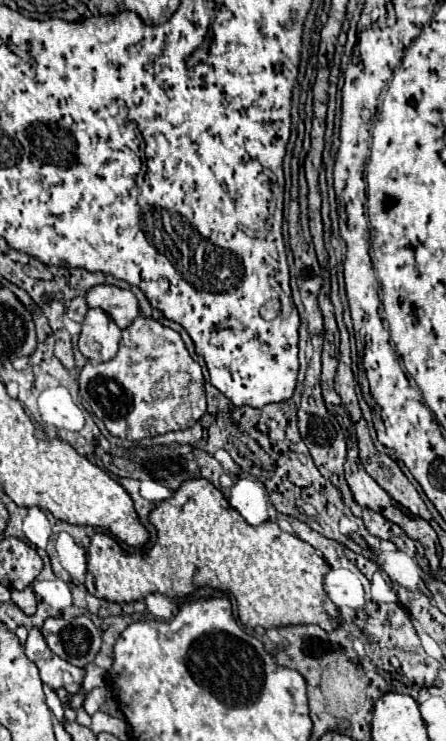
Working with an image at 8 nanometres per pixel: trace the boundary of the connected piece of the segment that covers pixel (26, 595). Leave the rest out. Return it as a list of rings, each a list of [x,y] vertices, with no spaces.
[[[31,586],[18,591],[12,591],[12,601],[26,613],[26,615],[34,615],[36,613],[36,598]]]

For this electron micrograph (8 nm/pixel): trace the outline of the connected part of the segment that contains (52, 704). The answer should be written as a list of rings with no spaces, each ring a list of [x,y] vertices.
[[[44,685],[44,695],[46,695],[46,705],[48,705],[48,709],[52,711],[52,715],[54,715],[58,721],[62,721],[62,719],[64,719],[64,711],[62,711],[62,703],[60,703],[58,695],[56,695],[48,685]]]

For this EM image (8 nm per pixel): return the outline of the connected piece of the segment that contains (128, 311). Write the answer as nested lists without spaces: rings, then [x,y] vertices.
[[[96,285],[86,293],[88,307],[104,309],[120,329],[126,329],[136,317],[140,317],[140,305],[130,289],[112,285]]]

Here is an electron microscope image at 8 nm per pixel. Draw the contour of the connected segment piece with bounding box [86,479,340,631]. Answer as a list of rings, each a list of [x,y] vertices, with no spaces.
[[[190,479],[184,481],[174,497],[156,505],[150,513],[150,521],[158,529],[158,541],[146,555],[126,553],[114,537],[96,533],[88,547],[88,577],[86,589],[100,599],[108,599],[112,603],[132,603],[144,601],[150,593],[162,593],[170,599],[188,597],[198,587],[212,587],[216,591],[224,591],[236,597],[238,617],[246,627],[264,627],[264,629],[280,629],[288,625],[304,625],[316,623],[324,631],[334,631],[340,625],[338,607],[328,599],[324,591],[324,575],[330,571],[330,565],[316,553],[316,549],[298,539],[296,535],[280,531],[278,523],[264,521],[258,527],[248,525],[238,511],[230,507],[220,489],[216,489],[206,479]]]

